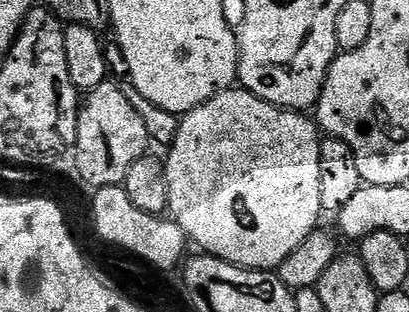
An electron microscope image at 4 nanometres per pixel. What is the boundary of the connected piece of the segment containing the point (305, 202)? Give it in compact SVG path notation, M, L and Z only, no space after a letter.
M228 89L197 105L192 111L178 120L179 128L175 131L175 140L171 143L171 152L165 155L167 184L169 185L169 215L187 232L190 240L201 246L206 254L215 255L238 267L248 267L250 271L270 271L282 268L285 260L297 250L307 238L320 226L319 214L325 208L321 201L321 131L314 118L306 119L306 114L286 107L275 107L269 101L257 97L251 91Z

